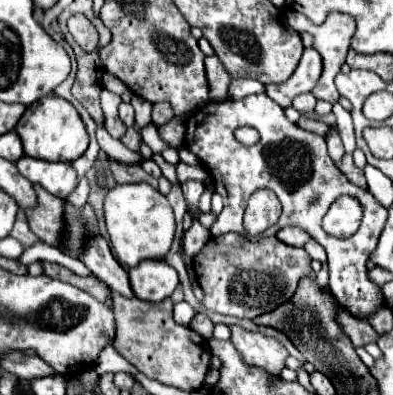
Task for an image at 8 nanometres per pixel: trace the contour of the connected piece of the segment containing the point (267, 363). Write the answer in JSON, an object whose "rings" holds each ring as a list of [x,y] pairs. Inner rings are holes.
{"rings":[[[230,325],[230,331],[230,341],[242,355],[244,363],[264,369],[270,377],[280,377],[280,371],[286,367],[288,351],[278,339],[246,331],[240,325]]]}

